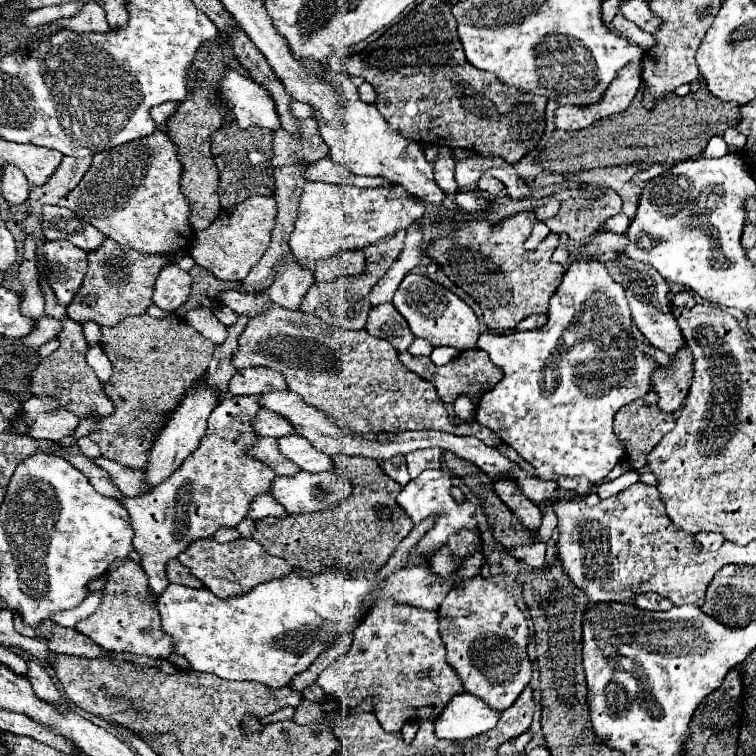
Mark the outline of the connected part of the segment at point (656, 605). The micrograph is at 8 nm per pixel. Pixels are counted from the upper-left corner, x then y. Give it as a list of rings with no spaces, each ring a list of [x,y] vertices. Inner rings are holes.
[[[640,593],[640,595],[636,595],[634,605],[638,609],[646,609],[646,611],[668,611],[674,607],[670,599],[658,595],[658,593]]]

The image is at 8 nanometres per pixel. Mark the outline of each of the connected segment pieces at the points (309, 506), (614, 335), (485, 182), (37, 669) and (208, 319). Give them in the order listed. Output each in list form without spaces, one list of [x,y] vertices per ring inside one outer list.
[[[300,471],[292,477],[276,477],[272,495],[292,515],[334,507],[352,495],[352,485],[334,473]]]
[[[576,259],[570,267],[568,267],[568,271],[564,273],[564,279],[562,279],[562,285],[558,287],[558,293],[554,293],[554,297],[550,299],[550,311],[548,311],[548,323],[542,327],[542,329],[532,329],[532,331],[512,331],[512,333],[482,333],[480,335],[480,339],[478,339],[478,349],[484,349],[486,353],[488,353],[488,357],[490,357],[490,361],[494,363],[494,365],[498,365],[502,371],[504,371],[504,377],[502,377],[502,381],[498,381],[488,393],[484,393],[482,395],[482,399],[480,399],[480,403],[478,403],[478,409],[476,409],[476,421],[480,423],[480,425],[484,425],[484,427],[488,427],[488,429],[492,429],[504,443],[508,443],[508,445],[512,445],[516,451],[518,451],[518,455],[520,457],[524,457],[530,465],[534,465],[534,469],[536,469],[536,475],[540,477],[540,479],[556,479],[556,477],[560,477],[560,475],[570,475],[570,477],[574,477],[574,475],[584,475],[584,477],[588,477],[590,481],[594,481],[594,483],[602,483],[604,479],[606,479],[606,475],[614,469],[614,465],[626,455],[626,449],[620,445],[620,441],[616,441],[616,435],[614,435],[614,431],[612,431],[612,419],[614,419],[614,413],[622,407],[622,405],[626,405],[626,403],[630,403],[630,401],[634,401],[634,399],[638,399],[638,397],[642,397],[642,395],[646,395],[648,391],[650,391],[650,373],[654,371],[654,365],[656,365],[656,361],[652,359],[652,357],[648,357],[648,355],[644,355],[642,351],[638,351],[638,347],[636,347],[636,343],[634,343],[634,337],[632,337],[632,317],[630,317],[630,308],[628,305],[628,301],[626,299],[626,294],[624,288],[616,283],[612,278],[610,278],[610,274],[604,269],[604,265],[596,265],[596,261],[586,261],[586,259]]]
[[[480,177],[478,187],[480,187],[482,191],[490,193],[490,195],[502,195],[502,193],[504,193],[504,185],[502,185],[498,179],[494,179],[494,177]]]
[[[28,659],[28,673],[26,673],[26,677],[30,679],[30,683],[34,687],[34,693],[38,697],[44,697],[44,701],[52,701],[52,703],[60,705],[60,709],[66,709],[66,703],[64,703],[60,691],[56,689],[50,673],[42,665],[38,665],[34,659]]]
[[[206,307],[188,311],[186,313],[186,323],[192,325],[194,329],[198,329],[210,341],[214,341],[214,345],[222,345],[222,341],[226,341],[226,337],[228,337],[226,335],[226,327]]]

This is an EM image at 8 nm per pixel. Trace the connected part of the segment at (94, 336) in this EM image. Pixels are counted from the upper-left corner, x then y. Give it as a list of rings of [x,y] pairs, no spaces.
[[[94,321],[84,323],[84,335],[88,337],[88,339],[86,339],[88,343],[98,343],[98,341],[100,341],[100,331],[102,331],[102,327],[96,325]]]

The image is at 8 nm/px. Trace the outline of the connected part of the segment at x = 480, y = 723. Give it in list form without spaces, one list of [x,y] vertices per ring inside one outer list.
[[[462,691],[456,693],[442,715],[436,717],[436,735],[440,739],[467,739],[494,729],[498,719],[498,709],[486,705],[484,699]]]

